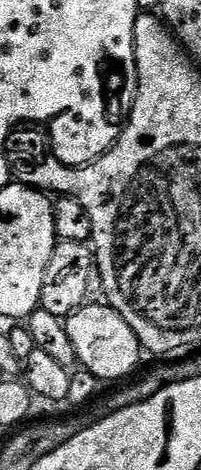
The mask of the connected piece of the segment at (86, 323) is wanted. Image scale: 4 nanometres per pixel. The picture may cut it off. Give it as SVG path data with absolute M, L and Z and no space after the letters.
M85 304L82 309L68 315L66 325L70 344L74 344L76 361L83 369L89 370L101 383L116 384L137 373L136 365L140 362L142 347L130 324L122 320L122 316L113 306L92 305Z

